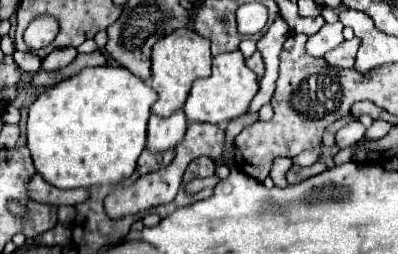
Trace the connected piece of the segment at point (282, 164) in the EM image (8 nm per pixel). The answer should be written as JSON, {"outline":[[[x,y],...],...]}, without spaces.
{"outline":[[[276,158],[274,160],[269,176],[272,178],[276,186],[283,188],[288,185],[288,182],[286,181],[286,173],[289,168],[291,168],[290,158]]]}

